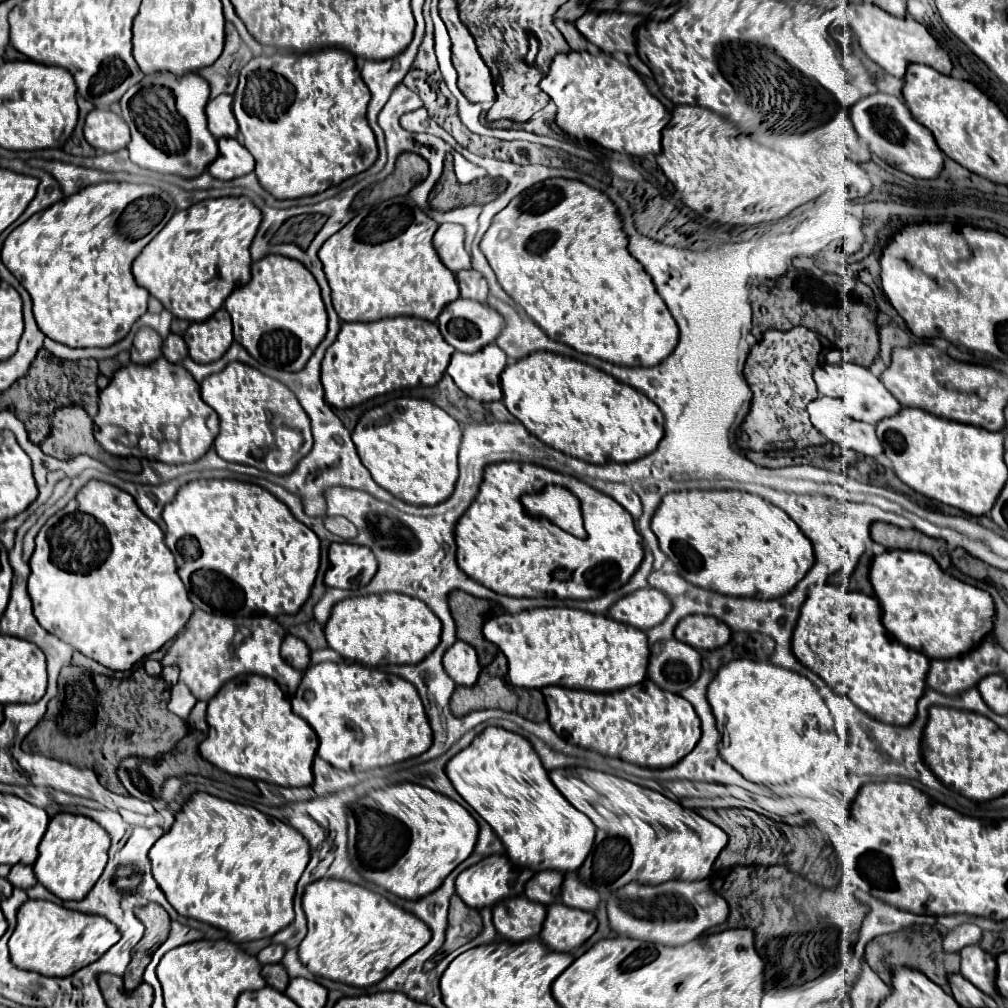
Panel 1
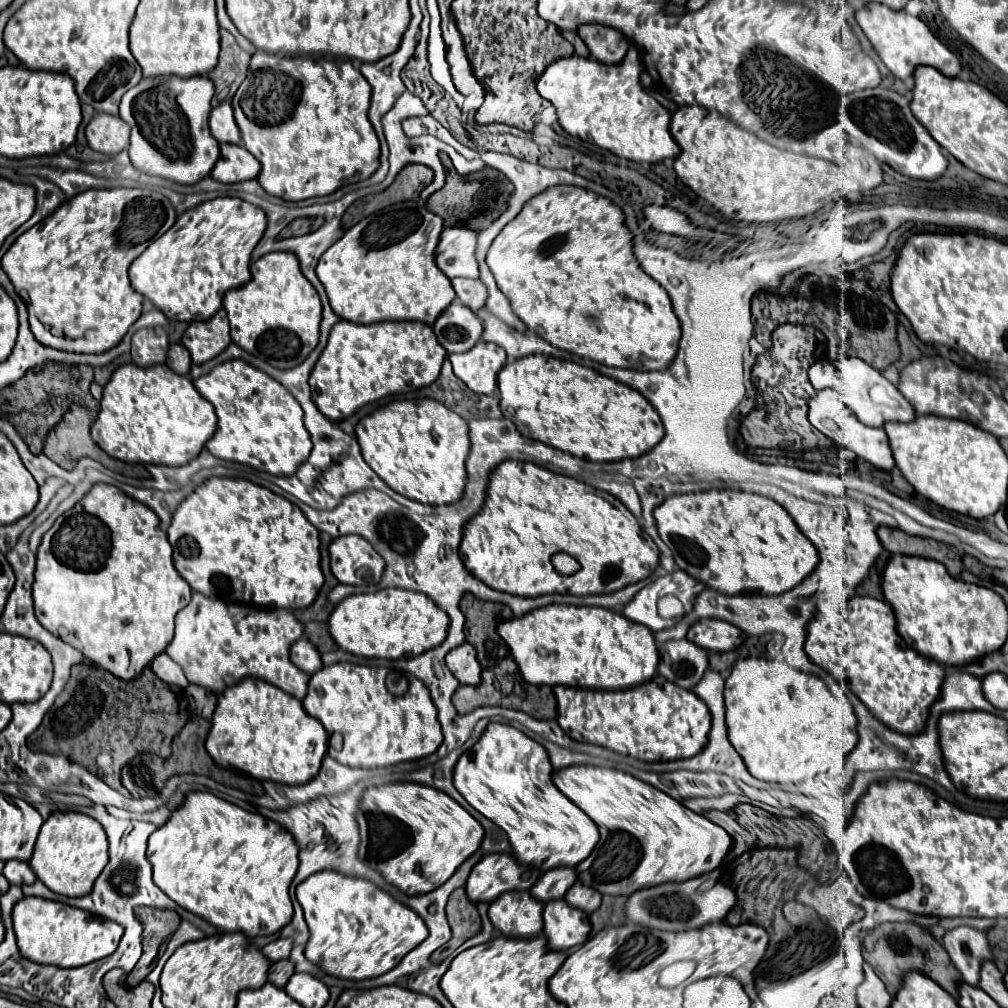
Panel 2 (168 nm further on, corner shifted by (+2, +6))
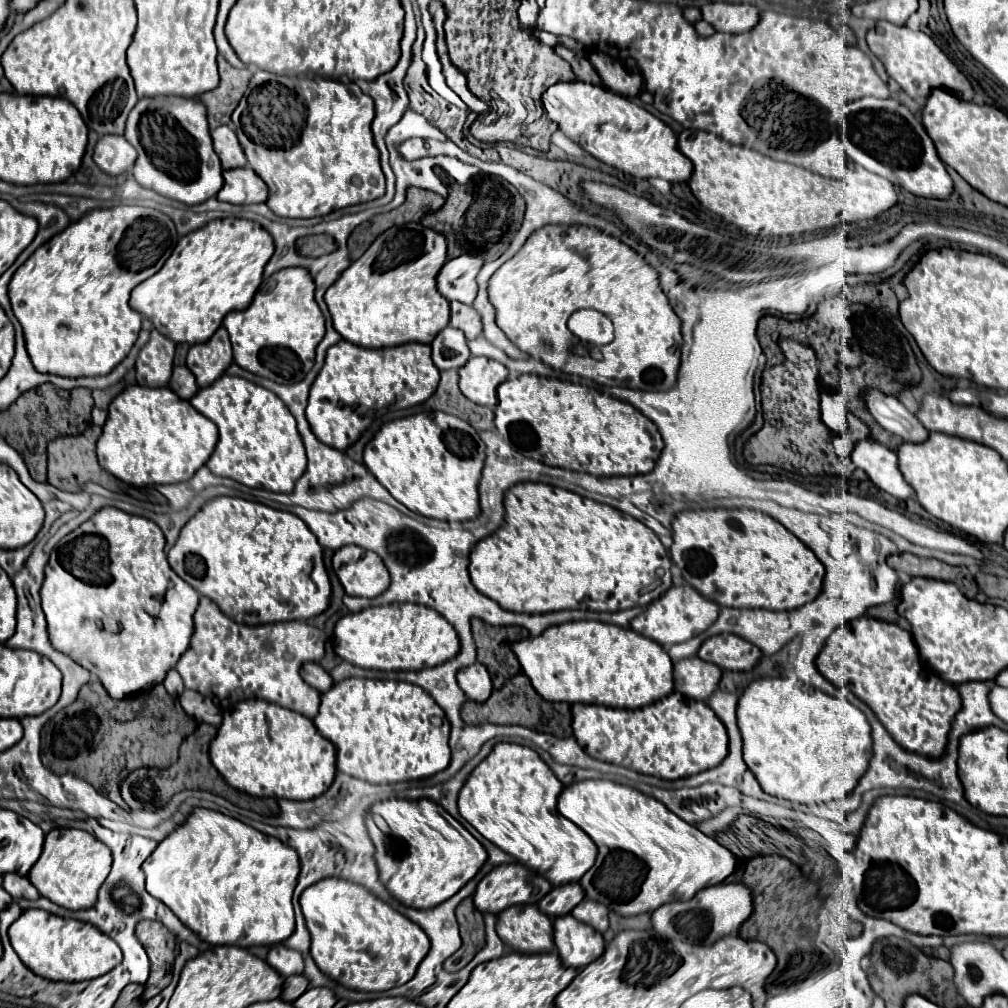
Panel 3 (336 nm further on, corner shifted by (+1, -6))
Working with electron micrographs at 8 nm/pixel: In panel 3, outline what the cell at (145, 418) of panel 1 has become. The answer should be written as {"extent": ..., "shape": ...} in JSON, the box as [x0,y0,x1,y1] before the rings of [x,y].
{"extent":[100,385,218,487],"shape":[[[132,385],[126,387],[108,407],[108,419],[102,429],[100,437],[100,465],[120,481],[134,485],[134,487],[146,487],[146,485],[166,485],[166,483],[182,483],[198,471],[208,457],[212,455],[214,447],[218,441],[218,428],[215,423],[210,423],[210,419],[198,415],[194,407],[178,399],[174,391],[168,387],[142,387],[142,385]]]}

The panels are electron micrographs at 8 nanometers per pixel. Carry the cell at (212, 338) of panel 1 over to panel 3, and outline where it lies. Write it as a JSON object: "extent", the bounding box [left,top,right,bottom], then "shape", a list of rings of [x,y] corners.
{"extent":[186,327,232,387],"shape":[[[224,327],[210,341],[190,347],[186,367],[194,373],[198,387],[210,387],[232,365],[232,347]]]}

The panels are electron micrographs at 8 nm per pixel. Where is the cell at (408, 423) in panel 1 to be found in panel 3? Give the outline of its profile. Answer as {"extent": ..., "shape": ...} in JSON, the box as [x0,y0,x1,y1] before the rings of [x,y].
{"extent":[364,411,486,521],"shape":[[[430,411],[382,425],[364,449],[364,465],[410,511],[440,521],[470,521],[480,515],[478,483],[486,459],[484,449],[484,441],[470,423]]]}

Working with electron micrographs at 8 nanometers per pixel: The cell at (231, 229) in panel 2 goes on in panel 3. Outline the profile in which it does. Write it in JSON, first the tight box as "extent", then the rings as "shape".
{"extent":[130,219,274,343],"shape":[[[216,219],[208,225],[184,235],[174,247],[166,267],[140,283],[130,297],[130,307],[140,315],[148,317],[164,337],[172,339],[174,343],[206,343],[214,331],[222,325],[222,319],[230,311],[242,311],[250,305],[254,293],[262,283],[262,273],[266,263],[274,253],[274,241],[266,229],[258,223],[250,223],[248,219]]]}

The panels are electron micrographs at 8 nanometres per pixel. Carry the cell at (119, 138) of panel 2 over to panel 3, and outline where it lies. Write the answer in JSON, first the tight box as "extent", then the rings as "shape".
{"extent":[94,135,136,175],"shape":[[[104,135],[94,149],[94,163],[108,175],[126,173],[136,161],[136,149],[120,135]]]}

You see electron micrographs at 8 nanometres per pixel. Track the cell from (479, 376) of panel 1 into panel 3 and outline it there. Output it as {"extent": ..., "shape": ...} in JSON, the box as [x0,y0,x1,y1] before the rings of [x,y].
{"extent":[460,357,508,407],"shape":[[[470,357],[460,373],[460,391],[474,403],[496,407],[496,387],[508,377],[502,363],[486,357]]]}

